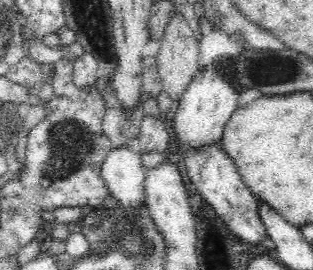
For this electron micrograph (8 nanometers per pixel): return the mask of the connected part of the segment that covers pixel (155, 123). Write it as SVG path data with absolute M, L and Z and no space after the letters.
M144 116L136 138L136 150L140 154L152 152L152 150L164 153L168 146L169 134L166 124L158 116Z

